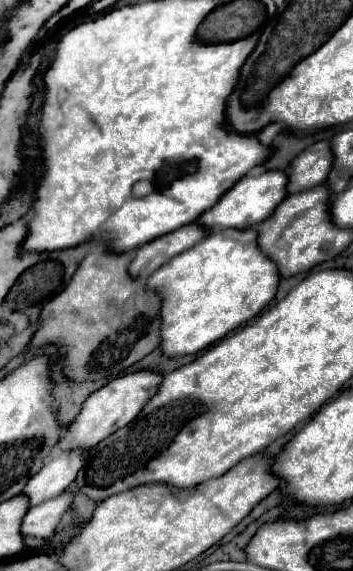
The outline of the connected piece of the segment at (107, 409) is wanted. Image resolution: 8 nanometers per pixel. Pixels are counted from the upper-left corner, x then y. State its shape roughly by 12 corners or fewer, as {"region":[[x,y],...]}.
{"region":[[121,375],[91,393],[61,451],[91,449],[133,421],[163,375]]}

